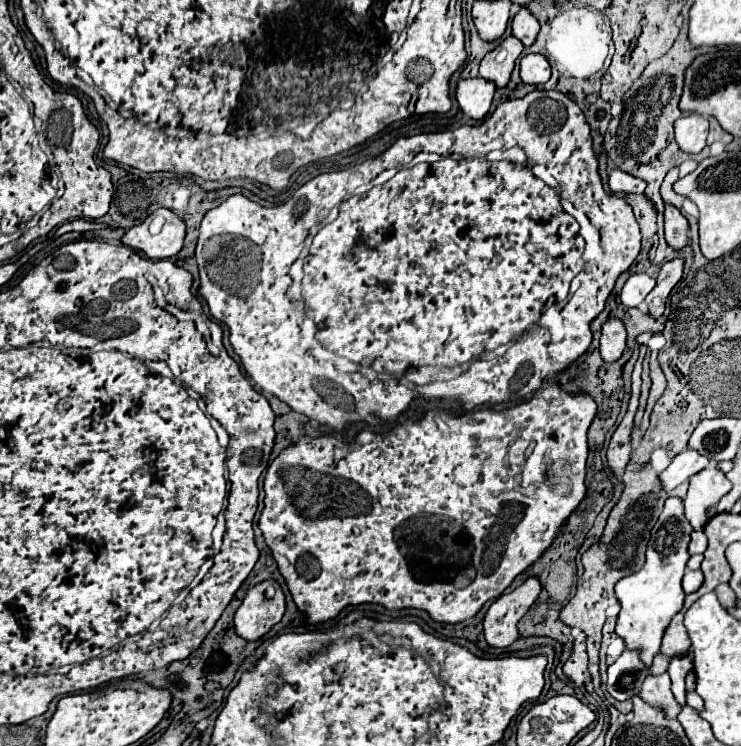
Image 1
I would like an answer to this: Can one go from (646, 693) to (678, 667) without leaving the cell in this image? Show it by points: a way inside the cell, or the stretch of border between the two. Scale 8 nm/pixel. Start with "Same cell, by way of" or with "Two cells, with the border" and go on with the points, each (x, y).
Two cells, with the border (667, 671), (672, 682), (671, 690), (675, 696), (675, 700), (677, 700), (677, 702), (680, 705), (682, 705)

